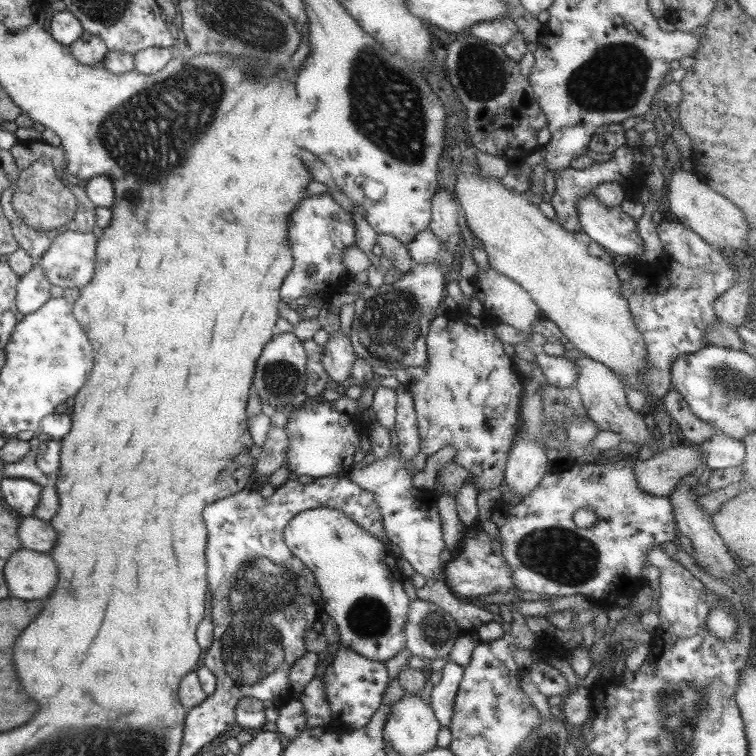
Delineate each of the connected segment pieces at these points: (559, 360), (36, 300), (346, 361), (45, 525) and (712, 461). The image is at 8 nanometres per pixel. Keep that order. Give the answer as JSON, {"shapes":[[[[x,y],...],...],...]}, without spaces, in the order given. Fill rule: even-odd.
{"shapes":[[[[536,350],[534,361],[537,362],[545,381],[555,388],[569,388],[574,385],[576,364],[565,357],[554,357]]],[[[35,260],[31,270],[18,277],[16,307],[21,314],[35,312],[48,298],[51,284]]],[[[338,329],[335,335],[329,335],[323,348],[322,367],[326,375],[340,385],[350,375],[352,364],[356,359],[350,340]]],[[[25,516],[17,528],[20,548],[35,552],[50,552],[55,546],[55,530],[49,521]]],[[[716,432],[699,446],[708,472],[741,467],[744,460],[744,444],[736,438],[729,438]]]]}

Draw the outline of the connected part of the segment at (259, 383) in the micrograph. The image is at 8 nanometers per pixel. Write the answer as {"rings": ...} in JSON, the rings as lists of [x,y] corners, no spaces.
{"rings":[[[292,332],[275,333],[261,350],[259,358],[255,361],[255,368],[251,379],[250,390],[259,398],[261,404],[267,404],[275,409],[269,418],[269,428],[283,427],[286,423],[288,410],[303,399],[306,385],[307,355],[300,341]]]}

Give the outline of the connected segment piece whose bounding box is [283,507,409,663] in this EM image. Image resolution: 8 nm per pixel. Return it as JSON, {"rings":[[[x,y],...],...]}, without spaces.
{"rings":[[[324,507],[308,509],[291,517],[283,530],[283,542],[314,574],[315,582],[321,591],[322,611],[335,622],[338,642],[341,645],[359,653],[363,658],[380,663],[405,649],[403,627],[409,611],[409,598],[403,590],[402,582],[397,579],[399,574],[382,562],[390,553],[386,545],[351,523],[342,512]]]}

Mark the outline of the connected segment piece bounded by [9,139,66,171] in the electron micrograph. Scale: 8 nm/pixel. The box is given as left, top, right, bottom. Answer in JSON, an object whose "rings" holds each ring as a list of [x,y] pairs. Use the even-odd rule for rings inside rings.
{"rings":[[[17,139],[9,151],[20,171],[29,168],[32,162],[41,157],[49,158],[53,166],[59,166],[59,164],[65,166],[66,164],[63,162],[64,150],[62,147],[53,147],[42,140],[20,141]]]}

